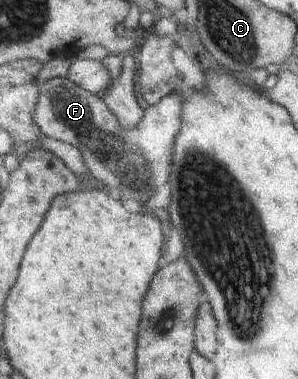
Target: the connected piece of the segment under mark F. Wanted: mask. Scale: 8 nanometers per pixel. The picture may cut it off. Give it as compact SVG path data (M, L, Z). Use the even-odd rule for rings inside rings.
M51 78L39 87L40 101L35 112L35 120L47 137L56 140L63 140L77 148L82 153L86 167L90 176L101 180L109 186L111 192L120 190L122 199L127 200L131 205L135 205L135 200L151 200L157 196L161 188L169 185L171 172L173 171L173 160L175 159L175 146L179 138L179 132L183 128L183 97L180 93L166 96L159 104L149 106L146 110L142 124L135 130L125 130L121 126L118 116L111 110L109 104L102 95L93 94L91 91L79 86L71 78Z

